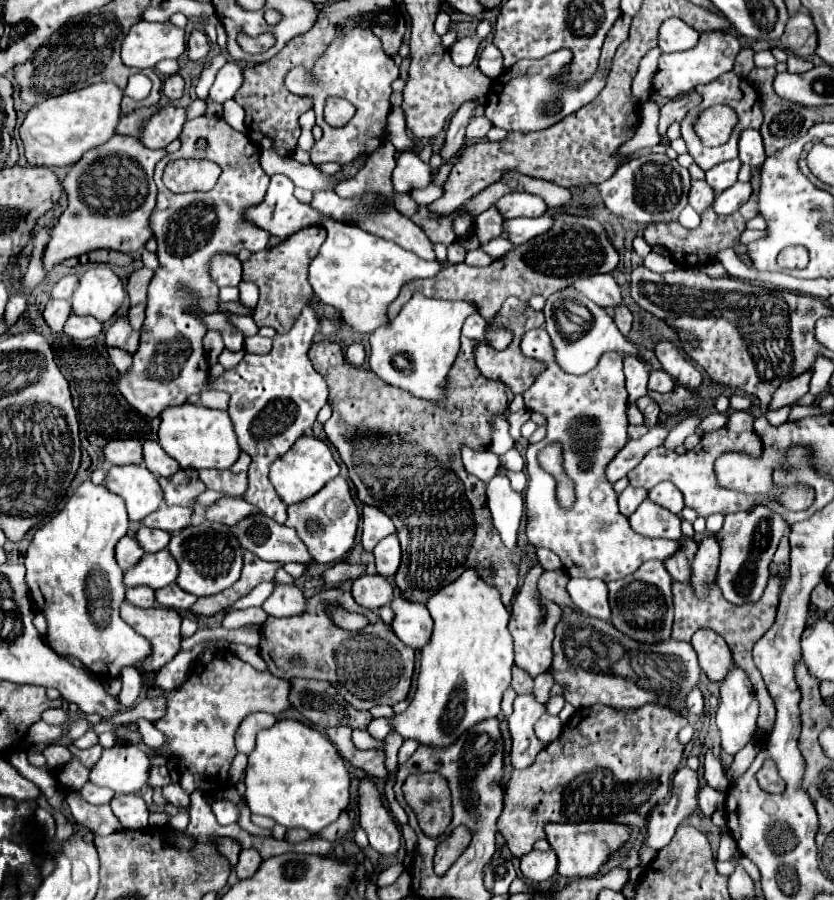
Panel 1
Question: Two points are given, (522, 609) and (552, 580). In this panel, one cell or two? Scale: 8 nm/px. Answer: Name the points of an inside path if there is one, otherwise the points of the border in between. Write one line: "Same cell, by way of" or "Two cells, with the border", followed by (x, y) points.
Two cells, with the border (545, 570), (538, 581), (538, 591), (543, 596), (545, 602), (557, 603), (562, 609)

